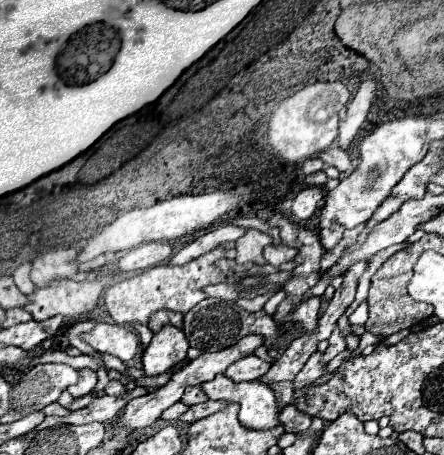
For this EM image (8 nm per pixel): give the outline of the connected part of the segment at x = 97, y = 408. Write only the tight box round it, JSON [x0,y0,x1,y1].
[30,386,148,436]

